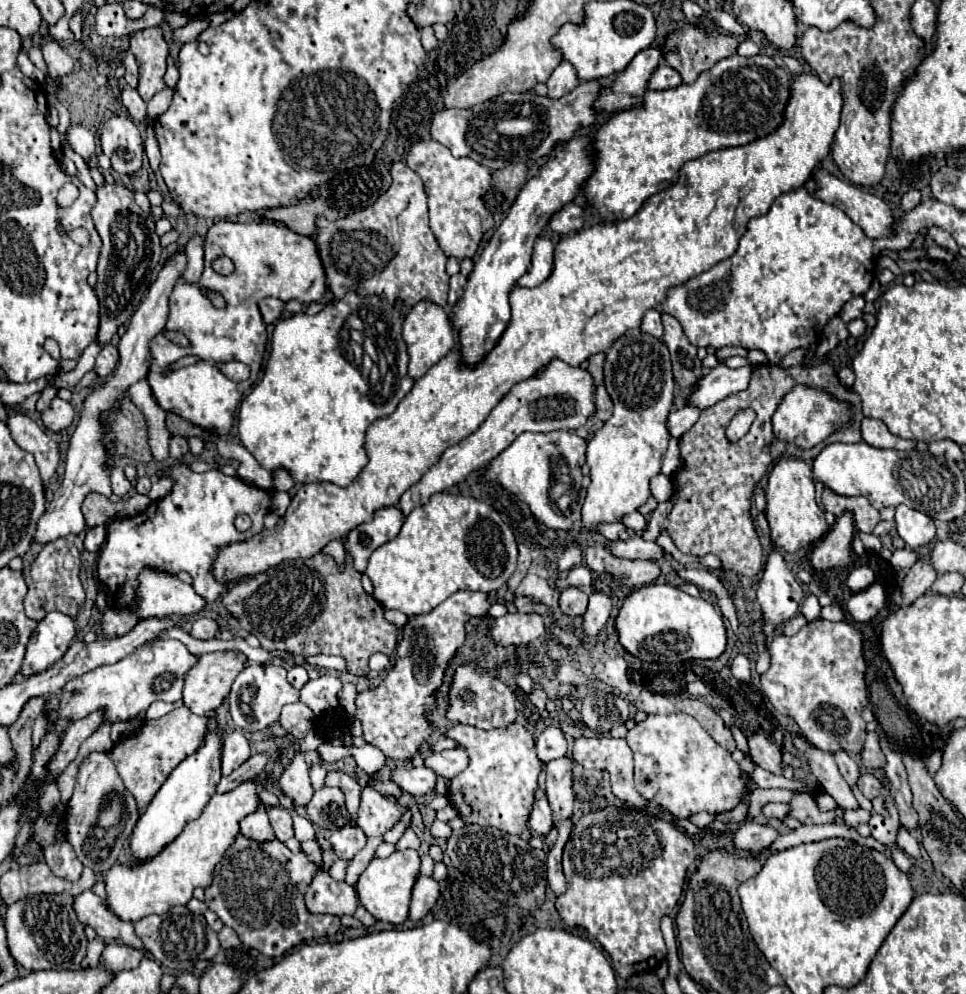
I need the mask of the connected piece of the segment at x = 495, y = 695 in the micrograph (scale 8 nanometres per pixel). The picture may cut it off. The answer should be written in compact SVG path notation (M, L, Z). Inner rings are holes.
M461 665L455 671L455 681L449 691L449 711L447 717L457 723L465 723L477 729L495 729L495 727L507 727L517 717L517 699L507 689L507 685L499 679L491 679L487 673L471 665Z

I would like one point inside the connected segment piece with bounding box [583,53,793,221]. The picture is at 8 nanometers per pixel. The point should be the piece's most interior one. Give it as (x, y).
(639, 152)

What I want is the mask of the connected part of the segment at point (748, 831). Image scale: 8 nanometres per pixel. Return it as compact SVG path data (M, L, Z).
M745 823L739 827L739 831L733 839L733 849L739 853L749 853L749 851L755 853L755 851L769 847L777 837L779 837L779 833L771 825Z

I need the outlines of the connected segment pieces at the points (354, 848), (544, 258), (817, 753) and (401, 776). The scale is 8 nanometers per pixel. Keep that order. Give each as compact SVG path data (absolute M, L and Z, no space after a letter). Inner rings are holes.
M347 825L331 835L333 851L339 859L351 859L365 847L365 833L359 825Z
M541 237L535 243L531 267L517 283L521 287L537 287L539 283L543 283L551 275L551 269L553 269L553 245L549 239Z
M799 735L793 737L793 745L801 753L803 761L809 765L811 773L815 775L815 779L823 785L823 789L843 809L855 809L855 807L859 807L855 795L851 793L851 789L847 785L847 781L841 777L841 773L837 769L837 763L833 759L833 753L821 751L821 749L813 747L805 737L799 737Z
M397 767L393 771L393 781L407 793L411 795L429 795L435 791L435 785L437 785L437 779L439 775L429 769L429 767L415 767L411 771L407 771L405 767Z

